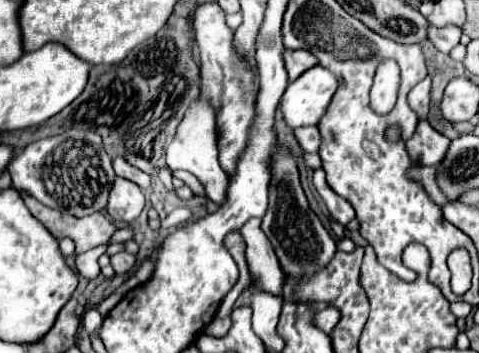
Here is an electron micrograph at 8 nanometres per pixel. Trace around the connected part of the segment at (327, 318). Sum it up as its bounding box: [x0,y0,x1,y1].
[314,307,338,335]

